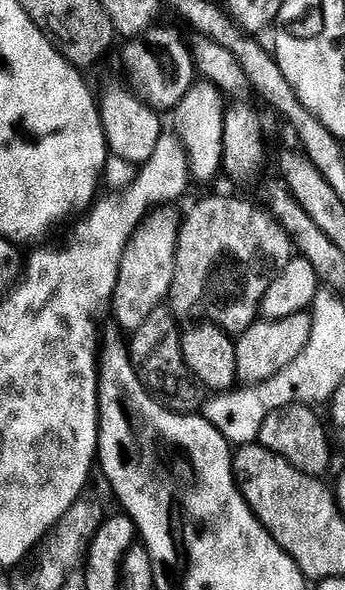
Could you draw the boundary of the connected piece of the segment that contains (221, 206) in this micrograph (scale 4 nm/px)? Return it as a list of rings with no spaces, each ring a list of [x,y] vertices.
[[[207,196],[197,201],[187,216],[185,212],[169,297],[176,321],[206,322],[240,334],[260,319],[269,286],[293,259],[289,234],[270,211],[260,208],[231,196]]]

